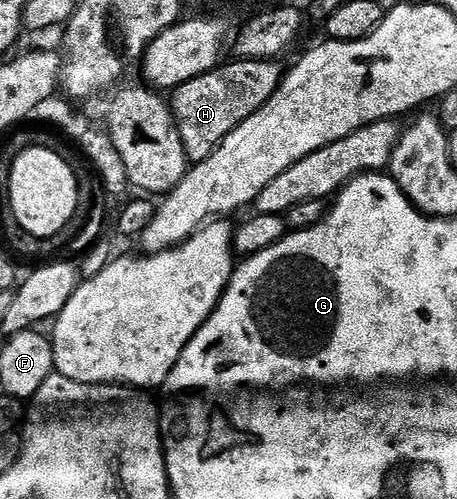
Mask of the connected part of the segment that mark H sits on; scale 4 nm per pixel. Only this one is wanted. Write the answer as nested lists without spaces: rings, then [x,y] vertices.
[[[237,59],[232,62],[231,66],[222,64],[210,73],[187,81],[182,84],[184,90],[177,86],[171,93],[170,105],[180,129],[180,138],[185,149],[192,150],[195,163],[204,161],[234,127],[264,106],[283,79],[284,70],[277,61]]]

